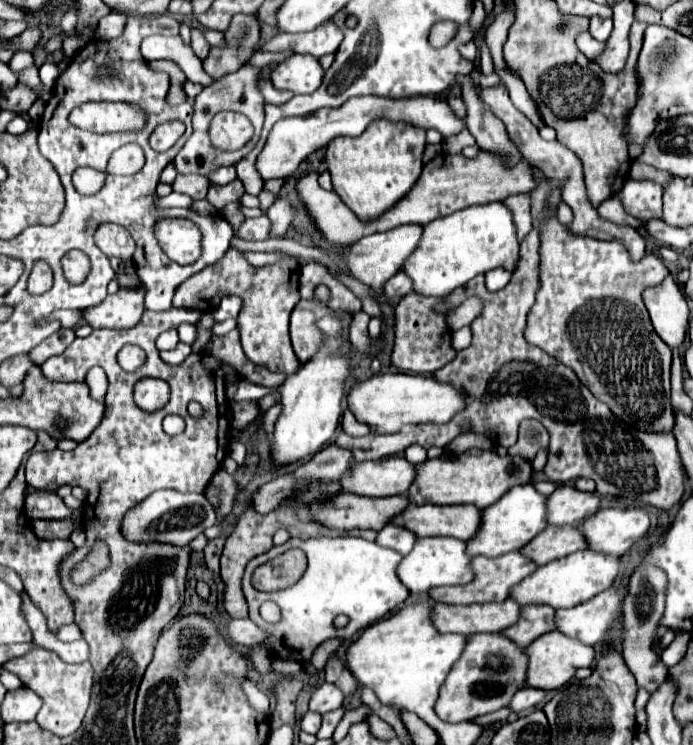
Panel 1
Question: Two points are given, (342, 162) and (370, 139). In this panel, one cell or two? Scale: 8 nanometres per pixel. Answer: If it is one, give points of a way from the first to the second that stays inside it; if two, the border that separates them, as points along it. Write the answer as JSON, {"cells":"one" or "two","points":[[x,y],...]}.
{"cells":"one","points":[[360,153]]}

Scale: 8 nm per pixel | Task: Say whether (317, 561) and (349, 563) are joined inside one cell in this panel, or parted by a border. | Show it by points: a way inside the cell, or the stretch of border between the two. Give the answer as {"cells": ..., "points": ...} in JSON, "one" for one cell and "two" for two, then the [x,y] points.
{"cells":"one","points":[[335,558]]}

